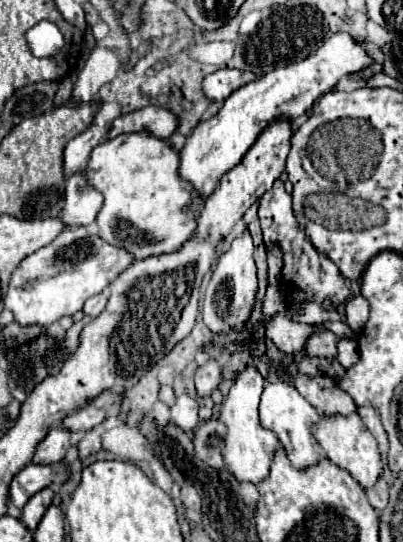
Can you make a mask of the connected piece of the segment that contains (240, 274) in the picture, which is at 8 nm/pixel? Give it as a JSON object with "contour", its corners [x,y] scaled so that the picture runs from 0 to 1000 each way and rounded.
{"contour":[[[605,426],[605,434],[576,445],[576,452],[546,470],[541,493],[531,496],[531,507],[521,515],[506,563],[501,563],[506,596],[531,618],[600,611],[620,589],[620,577],[635,559],[635,541],[640,541],[640,515],[635,515],[635,489],[625,478],[625,463],[630,463],[625,437],[615,434],[615,426]]]}

